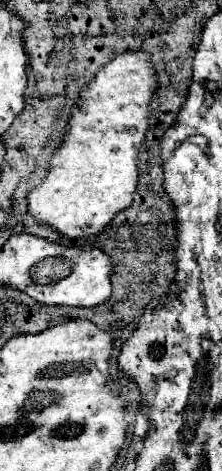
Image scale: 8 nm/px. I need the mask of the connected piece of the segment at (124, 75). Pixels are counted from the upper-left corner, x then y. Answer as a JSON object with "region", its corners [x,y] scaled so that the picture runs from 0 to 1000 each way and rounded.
{"region":[[[563,110],[473,136],[437,161],[356,195],[347,217],[302,242],[311,259],[275,310],[221,335],[185,391],[167,391],[122,412],[122,450],[176,476],[230,480],[320,510],[401,505],[446,497],[527,450],[554,450],[563,437],[581,437],[581,425],[599,425],[599,408],[617,399],[617,318],[635,314],[671,268],[662,225],[689,208],[689,191],[707,187],[680,149],[689,136],[671,132],[662,110]]]}

